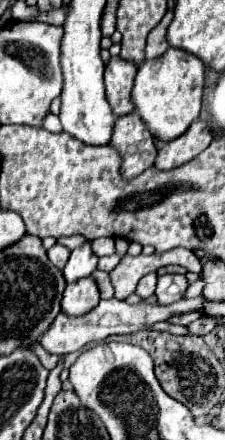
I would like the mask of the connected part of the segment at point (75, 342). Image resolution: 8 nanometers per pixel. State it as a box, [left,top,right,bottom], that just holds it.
[40,295,208,355]

